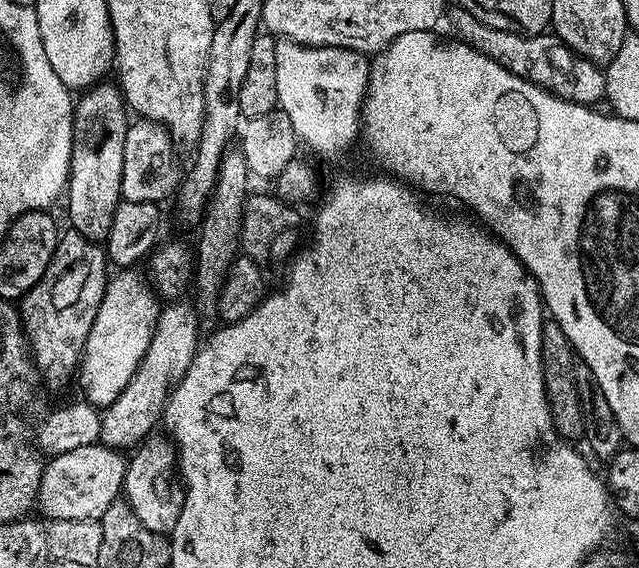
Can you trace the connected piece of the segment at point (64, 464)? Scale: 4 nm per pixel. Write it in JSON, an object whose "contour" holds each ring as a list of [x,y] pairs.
{"contour":[[[101,443],[88,447],[76,447],[76,451],[55,453],[45,462],[37,504],[42,504],[41,516],[46,519],[72,519],[96,521],[104,511],[119,500],[122,481],[126,478],[127,458],[117,449]]]}

